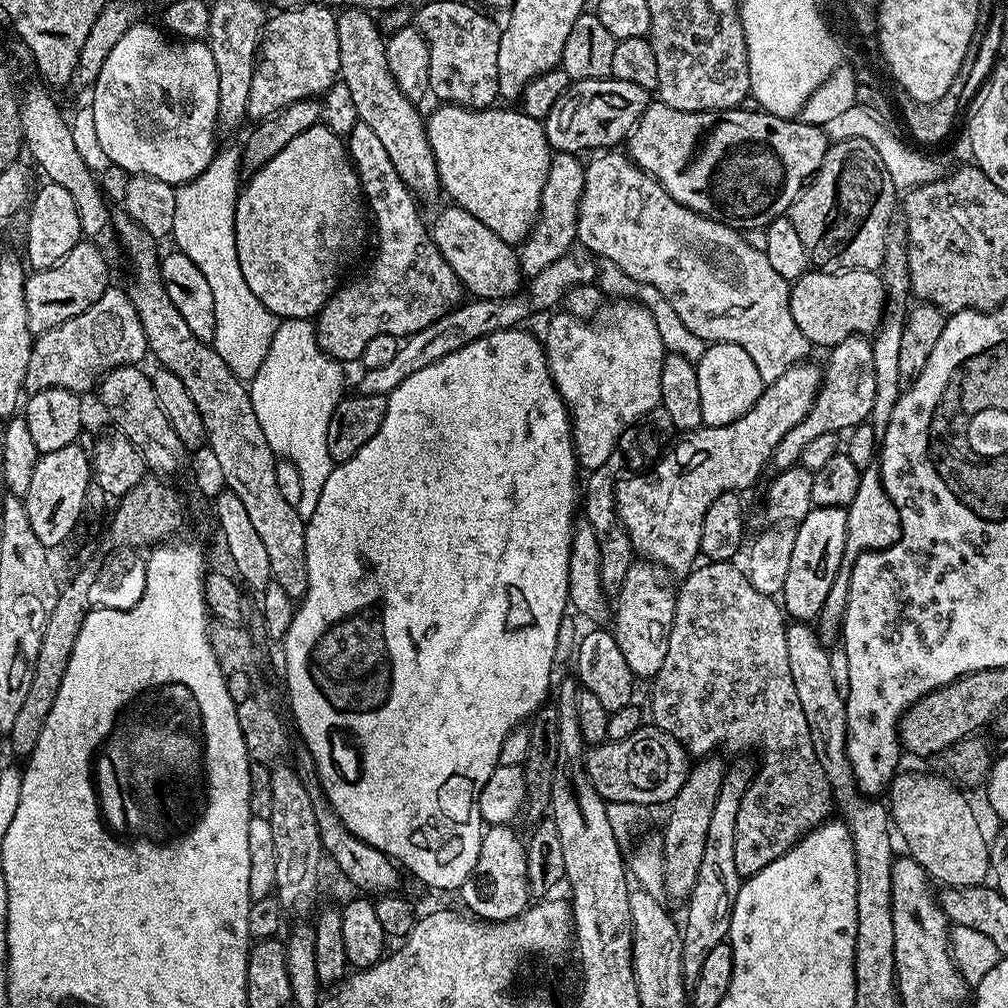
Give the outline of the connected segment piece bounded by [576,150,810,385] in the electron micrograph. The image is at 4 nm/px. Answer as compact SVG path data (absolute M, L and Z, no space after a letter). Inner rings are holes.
M608 150L597 156L600 156L597 160L591 161L589 159L587 161L584 170L584 193L582 194L582 202L578 210L578 226L576 227L576 239L583 247L597 257L613 263L616 267L620 267L626 275L637 280L637 282L648 283L650 286L654 286L656 292L662 294L666 302L674 308L675 313L681 318L686 328L693 331L698 338L705 342L742 346L742 350L746 350L746 354L750 354L750 359L754 361L754 366L758 366L758 374L762 374L765 385L773 384L775 380L782 378L782 374L786 374L786 370L790 370L790 366L809 359L808 351L810 351L810 345L806 334L802 334L802 330L798 330L798 322L794 322L794 314L790 314L789 281L784 280L782 274L777 274L774 271L774 266L770 266L770 258L766 258L766 254L757 245L755 248L754 245L747 244L740 237L743 235L737 229L730 227L729 224L712 220L710 217L698 214L694 210L690 210L676 202L670 194L666 194L664 187L653 176L649 176L637 164L633 164L623 151Z

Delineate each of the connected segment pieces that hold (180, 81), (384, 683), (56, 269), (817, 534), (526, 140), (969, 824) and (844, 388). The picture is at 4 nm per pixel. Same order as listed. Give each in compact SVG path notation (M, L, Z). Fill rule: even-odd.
M133 22L128 25L126 34L122 34L122 38L118 38L114 50L110 50L110 54L106 54L106 62L102 62L102 70L98 74L96 83L91 85L90 105L94 110L95 129L98 132L99 145L106 152L110 164L117 164L118 167L131 174L158 178L167 184L179 186L198 178L204 171L213 167L212 155L216 152L215 140L216 132L218 133L216 123L218 118L218 70L214 67L214 54L208 49L204 40L169 38L159 27L156 29L152 24L140 23Z
M523 327L507 328L494 334L486 334L470 346L462 346L462 350L454 350L446 354L440 361L434 362L425 369L418 370L416 374L406 378L393 392L387 395L386 418L382 418L382 426L378 426L378 434L354 454L344 464L333 467L330 478L326 478L326 486L322 486L322 498L318 498L318 510L306 522L306 570L308 571L308 589L303 600L292 613L290 630L286 630L282 641L284 647L284 680L288 683L288 704L292 707L291 719L294 728L300 731L304 739L307 755L314 758L320 786L324 790L324 797L335 810L340 823L353 832L362 842L374 846L378 851L388 855L389 860L395 862L405 873L413 872L424 884L432 888L452 888L458 890L466 882L468 875L474 870L478 862L478 854L482 846L485 823L480 817L480 795L482 786L494 774L500 764L500 751L502 742L516 727L523 725L529 718L535 717L542 705L549 699L552 684L552 670L554 670L554 648L557 645L559 623L569 611L568 602L568 571L570 570L570 550L572 549L572 529L578 516L578 484L576 488L576 448L572 445L572 418L568 415L568 407L564 399L558 394L556 384L548 369L548 359L544 353L543 343L536 340Z
M81 239L79 244L54 266L46 270L35 270L25 279L26 314L30 318L28 327L34 334L46 332L54 326L62 326L70 318L90 310L98 298L110 287L108 280L109 257L90 240Z
M813 506L796 525L794 551L790 557L790 570L786 573L786 586L782 593L782 607L789 617L796 622L812 622L820 615L822 606L826 602L826 594L830 594L830 586L834 586L834 578L840 569L844 557L844 543L846 542L847 508L818 508Z
M451 102L441 103L440 108L436 108L432 113L427 113L426 127L428 130L428 141L430 142L430 150L434 150L434 158L438 166L438 174L440 175L440 184L443 191L448 191L448 196L453 205L457 208L465 208L470 214L474 214L474 218L478 218L478 222L482 222L482 226L490 226L490 230L494 230L494 234L498 234L498 238L502 238L507 244L519 246L524 243L532 228L536 224L536 216L540 212L540 203L542 202L542 188L546 186L546 174L550 170L550 162L553 158L552 147L548 145L548 139L544 133L544 125L539 120L530 118L524 111L516 110L516 112L507 112L501 106L493 106L491 108L463 108L460 104Z
M908 772L905 776L904 773L898 774L892 779L886 793L886 804L899 839L901 836L908 847L905 848L907 855L917 860L933 881L941 880L941 885L950 888L974 888L983 885L989 879L990 844L986 836L984 840L984 832L980 829L980 820L976 817L975 810L959 792L961 789L951 779L948 780L943 780L940 776L923 776L920 772Z
M851 336L838 342L827 353L828 365L822 368L820 389L814 398L814 406L794 430L778 442L770 461L771 467L783 470L800 464L800 455L814 438L827 432L843 433L851 430L858 424L863 424L871 417L874 406L874 350L871 339L862 336ZM844 428L844 429L843 429Z

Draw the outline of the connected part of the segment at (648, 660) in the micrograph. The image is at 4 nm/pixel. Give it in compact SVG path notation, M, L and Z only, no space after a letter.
M643 558L637 559L626 574L626 582L622 582L622 590L614 598L610 631L616 637L618 650L622 650L633 677L640 679L641 676L645 682L655 678L658 670L662 670L662 662L666 662L666 646L676 613L676 592L667 579L669 577L657 565Z

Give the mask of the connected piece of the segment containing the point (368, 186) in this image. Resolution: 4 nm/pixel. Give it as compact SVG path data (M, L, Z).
M357 122L354 130L347 134L346 147L348 156L352 159L352 167L360 179L360 188L364 191L367 207L370 209L374 240L376 236L376 257L369 262L368 269L357 280L352 280L349 284L341 283L337 287L324 303L324 309L320 311L319 316L315 317L314 327L316 340L325 354L341 362L356 362L361 359L366 342L370 342L370 338L378 338L378 334L407 338L418 330L426 330L426 326L430 326L439 316L452 311L461 303L462 285L432 240L429 225L420 221L420 212L416 209L417 197L405 189L404 183L394 170L394 162L390 162L390 154L386 154L386 146L378 142L374 130Z

